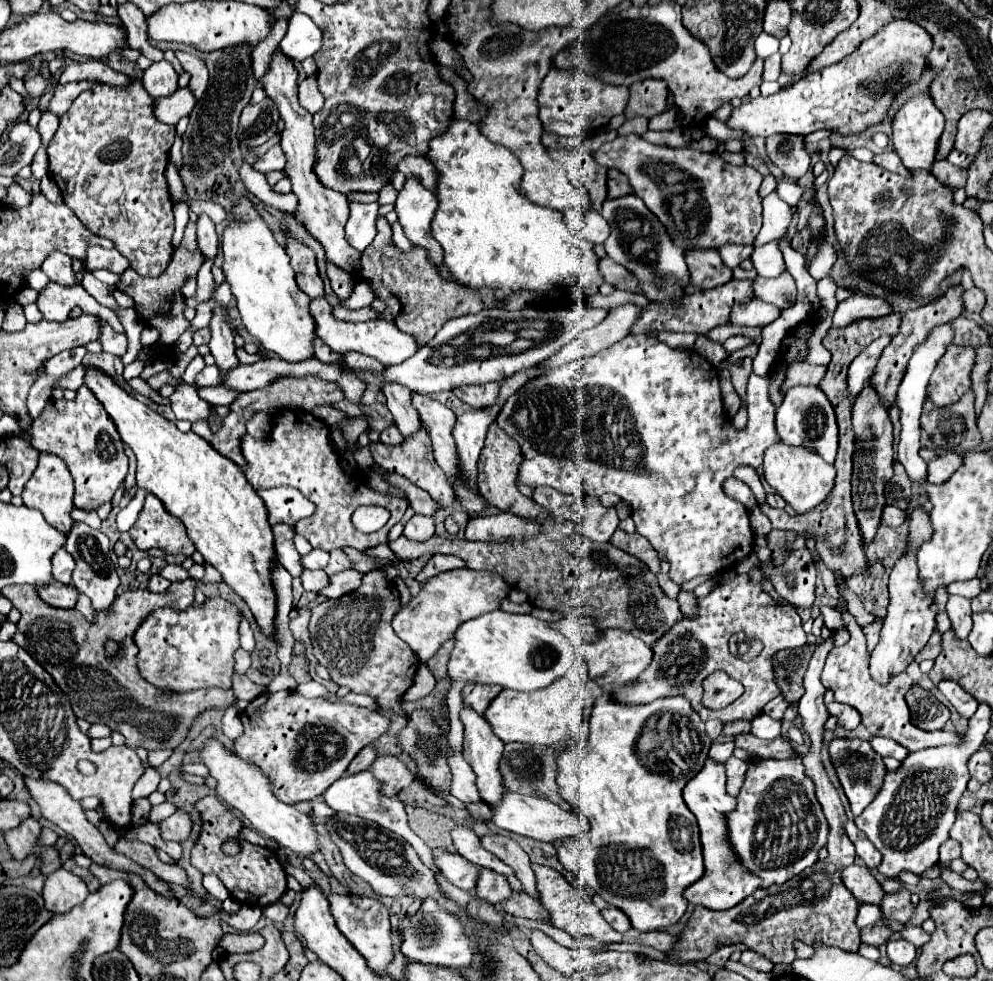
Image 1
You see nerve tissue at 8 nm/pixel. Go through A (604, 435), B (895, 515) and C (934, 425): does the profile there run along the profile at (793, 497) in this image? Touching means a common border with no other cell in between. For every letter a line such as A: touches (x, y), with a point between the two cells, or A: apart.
A: touches (766, 449)
B: apart
C: apart

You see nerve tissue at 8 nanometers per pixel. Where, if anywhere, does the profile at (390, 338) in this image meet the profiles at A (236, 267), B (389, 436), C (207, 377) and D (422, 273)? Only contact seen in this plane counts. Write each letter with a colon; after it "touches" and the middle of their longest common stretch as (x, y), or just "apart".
A: touches (314, 318)
B: apart
C: apart
D: touches (378, 318)

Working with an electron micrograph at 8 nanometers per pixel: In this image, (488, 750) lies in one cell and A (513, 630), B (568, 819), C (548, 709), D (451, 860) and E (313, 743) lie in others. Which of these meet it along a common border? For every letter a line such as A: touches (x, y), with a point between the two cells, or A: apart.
A: touches (464, 757)
B: touches (499, 800)
C: touches (493, 730)
D: apart
E: apart

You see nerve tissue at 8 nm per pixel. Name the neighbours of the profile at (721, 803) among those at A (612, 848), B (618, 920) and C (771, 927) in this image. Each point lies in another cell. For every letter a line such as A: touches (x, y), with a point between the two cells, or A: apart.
A: touches (698, 828)
B: apart
C: touches (729, 908)

